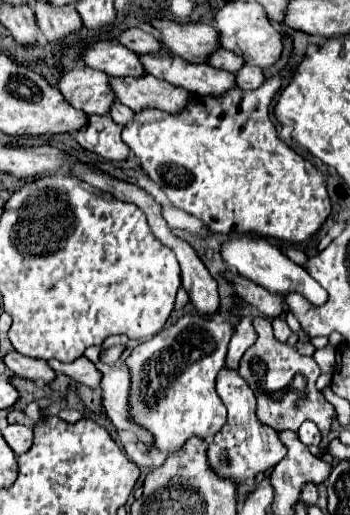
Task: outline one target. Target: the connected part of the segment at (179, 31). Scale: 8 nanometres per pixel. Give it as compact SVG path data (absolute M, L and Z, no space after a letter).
M155 20L153 28L161 32L165 48L191 64L205 64L219 50L219 32L203 22L177 24L171 20Z

